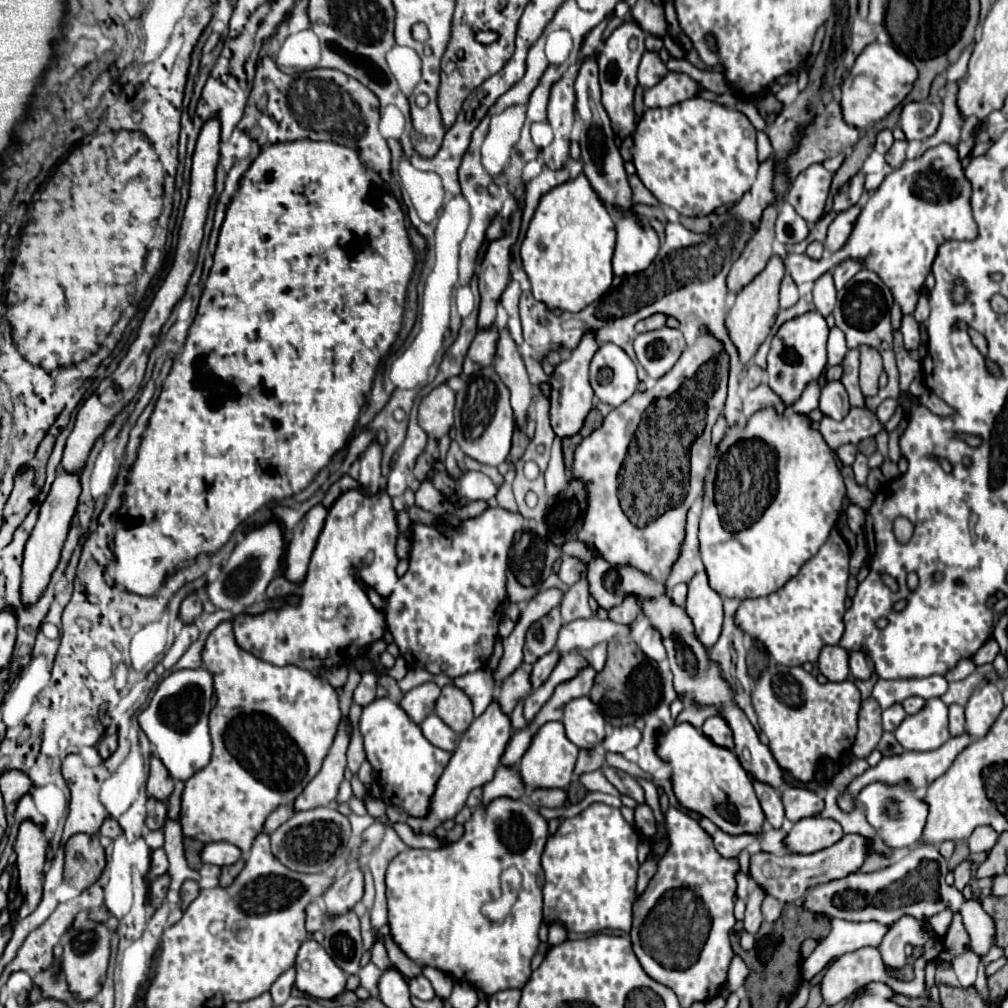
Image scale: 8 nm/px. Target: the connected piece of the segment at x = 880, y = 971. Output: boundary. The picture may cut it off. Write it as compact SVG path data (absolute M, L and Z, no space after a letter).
M929 939L927 941L924 945L923 955L915 961L916 973L913 981L901 981L901 979L893 977L893 975L887 971L887 967L885 967L885 963L883 963L881 953L879 953L877 947L861 947L861 949L857 949L857 951L847 953L847 955L841 955L839 959L835 959L835 961L827 967L827 971L825 971L823 979L821 979L823 1001L825 1001L827 1005L835 1005L835 1003L847 999L849 995L853 995L857 989L863 989L863 987L867 987L869 983L877 983L877 981L889 985L895 993L901 993L901 995L907 995L907 997L919 997L919 995L925 995L925 981L923 981L923 979L925 979L926 963L928 960L935 959L942 949L943 944L941 940Z

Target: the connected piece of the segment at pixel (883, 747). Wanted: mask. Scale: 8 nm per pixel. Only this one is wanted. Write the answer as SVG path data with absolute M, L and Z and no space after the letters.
M883 733L883 737L881 737L881 741L879 741L877 749L881 751L881 755L883 755L883 757L899 755L899 753L903 753L903 751L905 751L905 749L899 745L899 741L895 739L895 735L893 735L893 733Z

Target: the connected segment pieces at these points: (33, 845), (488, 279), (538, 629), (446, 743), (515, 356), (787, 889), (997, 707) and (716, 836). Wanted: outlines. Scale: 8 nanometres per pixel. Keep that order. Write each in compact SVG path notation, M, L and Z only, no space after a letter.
M23 821L15 841L17 871L19 871L19 891L25 895L41 895L43 865L47 853L47 841L43 829L31 821Z
M517 209L509 223L509 233L497 241L491 241L483 263L479 267L479 293L481 293L481 309L479 309L479 329L487 329L495 321L495 307L505 291L509 279L509 253L511 245L519 233L519 217L521 209Z
M555 607L549 617L543 617L537 625L531 627L529 635L527 635L527 643L523 649L525 655L525 663L533 665L539 657L543 657L545 653L551 653L555 647L555 633L559 631L559 625L563 625L561 617L559 617L559 607Z
M429 715L429 717L423 721L421 731L423 731L425 739L427 739L431 745L435 745L435 747L439 747L439 749L443 749L443 751L449 751L449 753L451 753L451 751L455 749L455 745L457 745L457 735L455 735L437 715Z
M503 329L499 335L493 365L495 365L495 371L499 373L501 381L511 391L511 407L513 407L515 425L519 429L523 429L527 423L527 417L529 417L529 405L533 401L533 395L531 395L531 383L529 383L523 359L507 329Z
M845 835L841 841L837 841L835 845L821 849L817 853L811 855L801 855L801 853L787 853L787 855L771 855L771 853L755 853L751 855L751 865L749 865L749 877L769 895L777 897L783 903L791 903L791 901L799 901L803 899L803 895L807 893L807 889L827 883L831 879L841 879L849 873L859 871L859 867L865 861L865 847L867 839L861 835Z
M995 683L983 685L973 697L969 697L969 703L965 705L967 735L971 735L973 739L985 737L1003 707L1005 705L1003 705L999 687Z
M717 829L711 837L713 837L713 845L715 845L717 853L719 853L721 857L725 857L725 859L737 857L741 849L745 849L751 841L757 839L757 837L753 837L753 835L727 835L727 833L719 831L719 829Z

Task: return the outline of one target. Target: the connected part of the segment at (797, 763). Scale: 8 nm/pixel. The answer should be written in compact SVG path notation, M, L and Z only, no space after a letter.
M771 663L755 681L751 697L759 717L759 729L767 735L775 761L801 783L813 779L819 759L839 759L839 755L849 751L855 743L861 693L853 679L841 683L819 683L803 667Z

